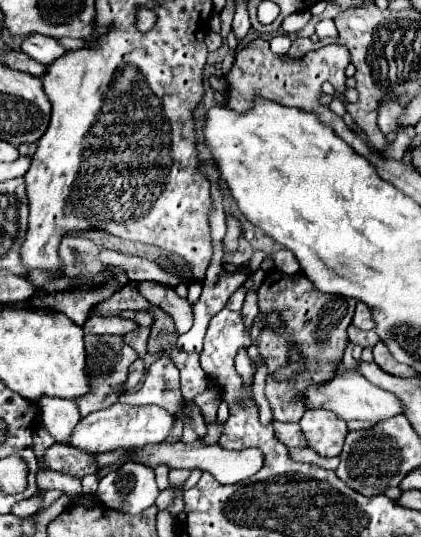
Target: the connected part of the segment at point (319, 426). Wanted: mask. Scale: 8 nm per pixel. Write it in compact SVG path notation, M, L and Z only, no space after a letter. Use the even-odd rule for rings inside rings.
M325 409L305 411L299 425L305 433L307 445L323 457L339 455L349 433L345 421Z

